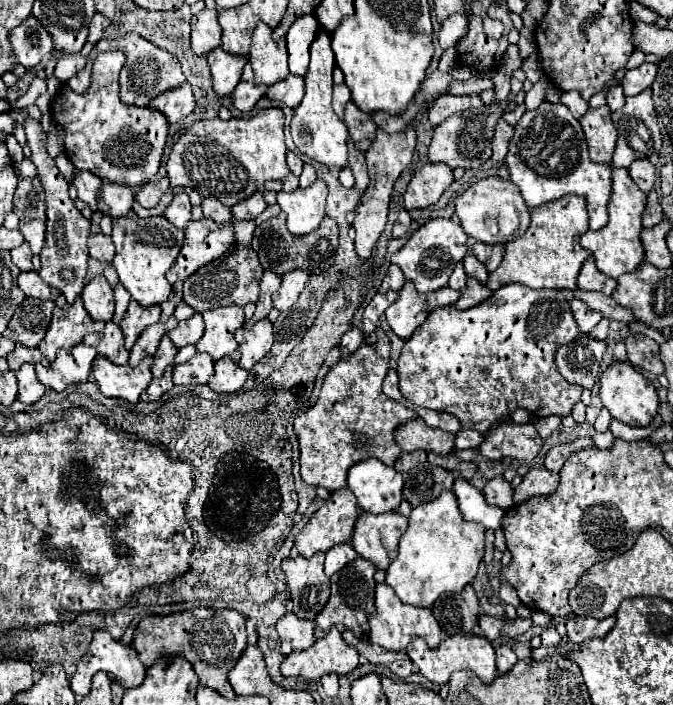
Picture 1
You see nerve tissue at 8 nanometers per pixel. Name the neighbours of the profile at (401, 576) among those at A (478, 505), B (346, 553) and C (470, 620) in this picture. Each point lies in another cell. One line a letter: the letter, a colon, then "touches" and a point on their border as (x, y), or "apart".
A: touches (462, 513)
B: apart
C: touches (450, 593)

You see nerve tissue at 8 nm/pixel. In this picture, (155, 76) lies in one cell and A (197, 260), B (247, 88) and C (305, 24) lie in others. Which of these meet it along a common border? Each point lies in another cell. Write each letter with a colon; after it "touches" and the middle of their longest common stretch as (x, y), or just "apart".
A: apart
B: apart
C: apart

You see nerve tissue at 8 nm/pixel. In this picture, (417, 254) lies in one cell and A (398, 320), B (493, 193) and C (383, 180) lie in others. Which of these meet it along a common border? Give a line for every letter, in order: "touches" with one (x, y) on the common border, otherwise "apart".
A: touches (424, 292)
B: touches (464, 231)
C: apart

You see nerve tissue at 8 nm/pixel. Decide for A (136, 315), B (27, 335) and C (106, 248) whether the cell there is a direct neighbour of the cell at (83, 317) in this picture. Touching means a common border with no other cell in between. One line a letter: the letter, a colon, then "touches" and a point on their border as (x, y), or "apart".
A: apart
B: touches (48, 326)
C: apart

